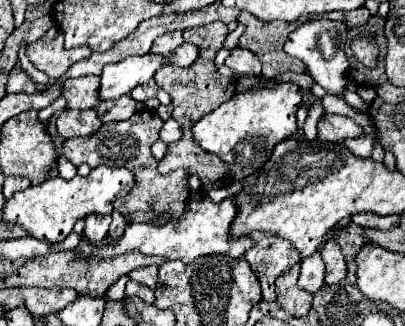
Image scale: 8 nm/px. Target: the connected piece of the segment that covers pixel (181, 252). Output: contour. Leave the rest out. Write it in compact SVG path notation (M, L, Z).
M225 199L221 203L211 203L211 201L189 201L183 215L177 217L175 221L163 225L163 227L155 227L149 223L131 223L127 225L123 237L119 237L119 241L115 245L107 245L107 247L93 247L89 245L87 239L83 239L79 243L79 247L75 249L77 253L91 257L91 255L99 255L99 257L117 257L125 251L141 251L145 255L161 255L167 261L171 259L181 259L185 263L195 261L201 255L211 255L211 253L221 253L221 255L231 255L233 259L239 259L247 249L251 249L255 245L255 241L251 237L231 237L231 223L237 217L237 205L233 203L233 199Z

